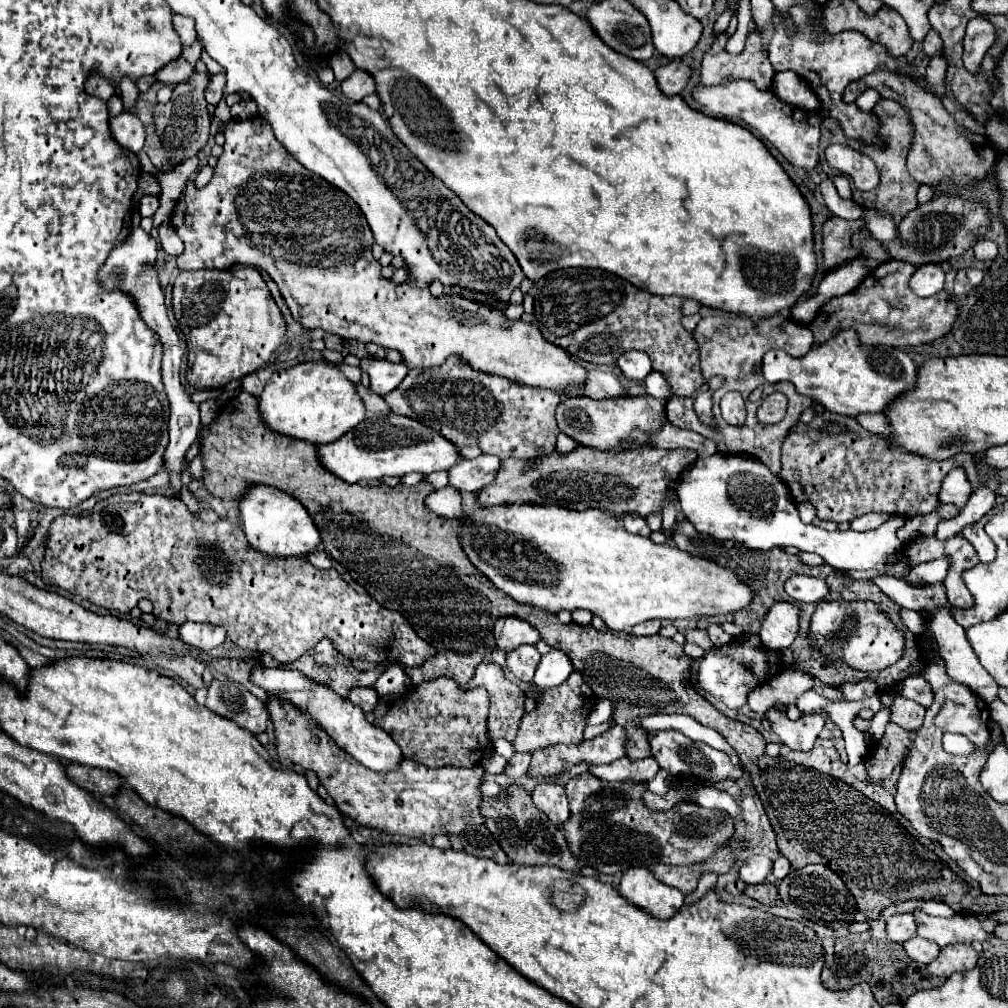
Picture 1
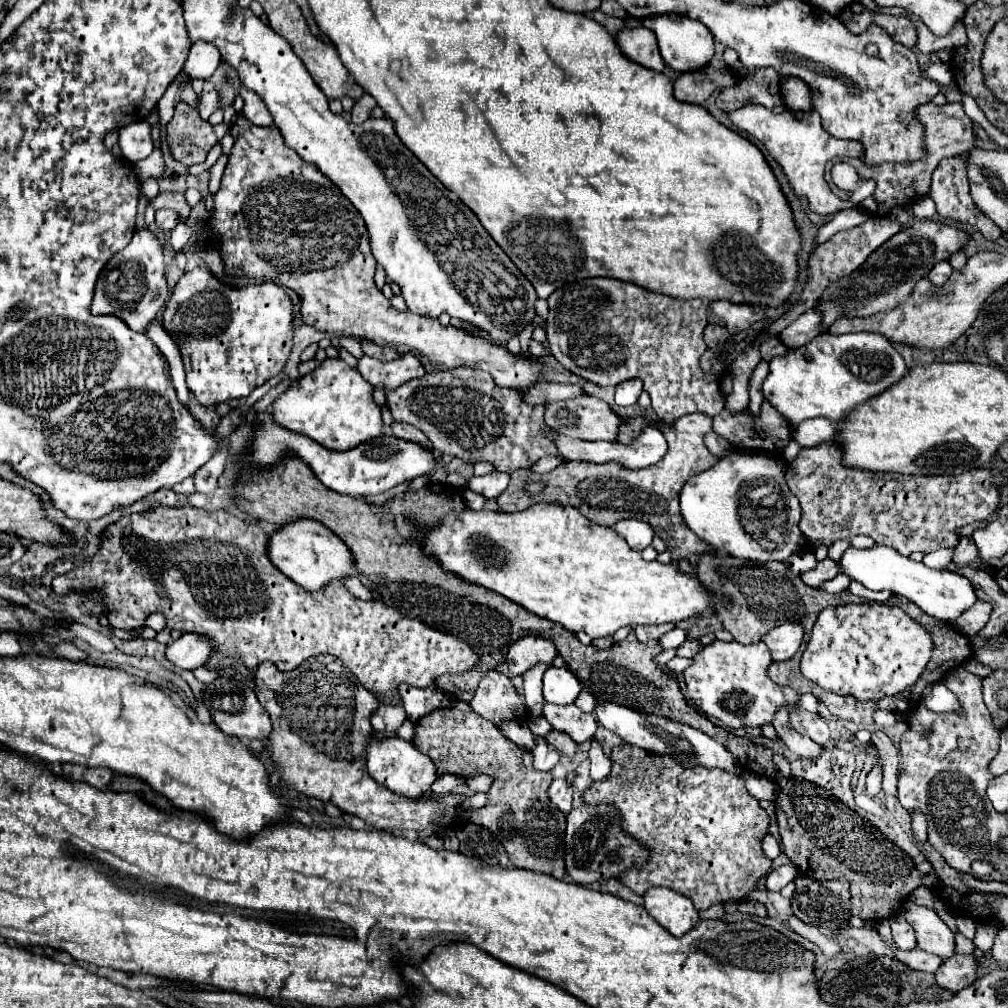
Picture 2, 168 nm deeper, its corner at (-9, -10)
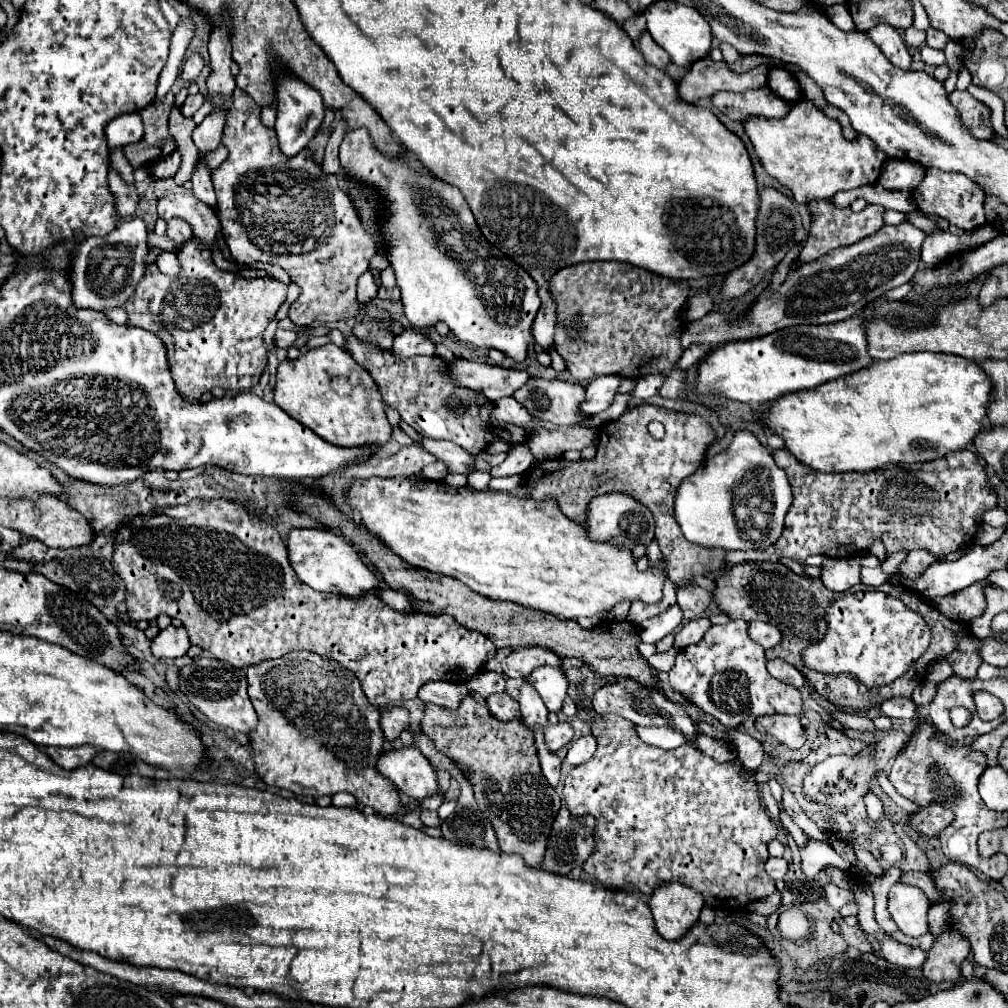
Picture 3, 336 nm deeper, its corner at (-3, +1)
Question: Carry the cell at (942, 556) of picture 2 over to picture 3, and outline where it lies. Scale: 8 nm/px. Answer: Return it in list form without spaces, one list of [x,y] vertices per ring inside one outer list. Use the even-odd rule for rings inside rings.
[[[913,549],[913,551],[907,555],[903,567],[899,569],[901,577],[903,577],[903,579],[909,579],[909,581],[917,579],[919,573],[929,565],[929,563],[925,563],[925,561],[937,561],[937,555],[933,555],[933,553],[927,551],[927,549]]]

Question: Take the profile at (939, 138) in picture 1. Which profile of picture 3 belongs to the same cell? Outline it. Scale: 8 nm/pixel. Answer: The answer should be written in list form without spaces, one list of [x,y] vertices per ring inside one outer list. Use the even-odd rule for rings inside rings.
[[[927,169],[925,179],[921,185],[913,191],[913,199],[917,207],[927,215],[937,215],[947,219],[951,225],[969,231],[975,227],[985,225],[985,213],[983,213],[983,193],[979,193],[979,185],[975,185],[969,177],[963,177],[961,173],[947,173],[941,169]]]

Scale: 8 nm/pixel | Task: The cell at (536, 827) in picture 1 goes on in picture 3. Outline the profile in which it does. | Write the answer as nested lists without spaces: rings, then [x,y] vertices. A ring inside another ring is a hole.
[[[467,695],[457,709],[425,705],[421,731],[433,739],[437,751],[455,761],[473,785],[475,801],[493,825],[503,853],[517,853],[529,867],[541,867],[561,797],[541,773],[533,733],[523,721],[497,721],[483,697]]]

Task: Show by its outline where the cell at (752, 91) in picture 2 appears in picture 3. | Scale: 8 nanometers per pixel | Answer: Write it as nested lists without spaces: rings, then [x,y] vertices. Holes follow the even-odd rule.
[[[767,85],[757,89],[747,89],[743,93],[717,91],[711,97],[711,101],[721,113],[729,115],[735,121],[743,121],[747,115],[757,115],[757,113],[767,113],[767,117],[783,117],[791,107],[781,97],[773,95],[773,91]]]

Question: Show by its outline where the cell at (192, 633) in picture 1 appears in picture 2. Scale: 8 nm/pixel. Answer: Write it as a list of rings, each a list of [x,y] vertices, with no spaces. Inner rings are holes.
[[[183,634],[179,640],[169,642],[165,650],[165,658],[183,670],[195,670],[207,664],[209,656],[211,656],[211,642],[205,636],[197,634]]]

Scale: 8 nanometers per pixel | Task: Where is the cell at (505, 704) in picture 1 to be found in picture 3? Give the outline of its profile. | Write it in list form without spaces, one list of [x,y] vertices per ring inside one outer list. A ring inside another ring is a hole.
[[[479,671],[471,681],[467,681],[467,687],[471,693],[479,693],[481,697],[489,697],[493,693],[503,693],[505,691],[505,677],[497,671]]]

